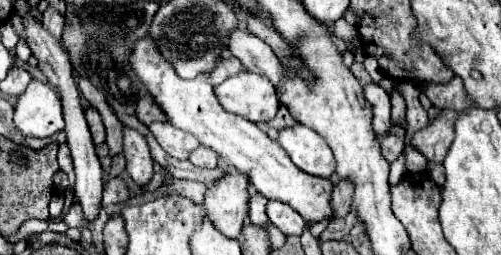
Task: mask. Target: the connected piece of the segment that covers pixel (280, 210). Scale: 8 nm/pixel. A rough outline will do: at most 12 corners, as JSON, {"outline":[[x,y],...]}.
{"outline":[[270,200],[266,212],[286,236],[302,234],[304,218],[284,202]]}

